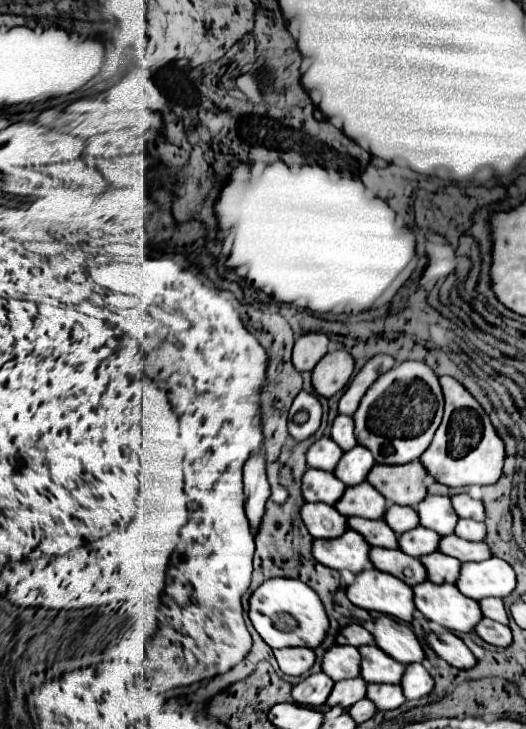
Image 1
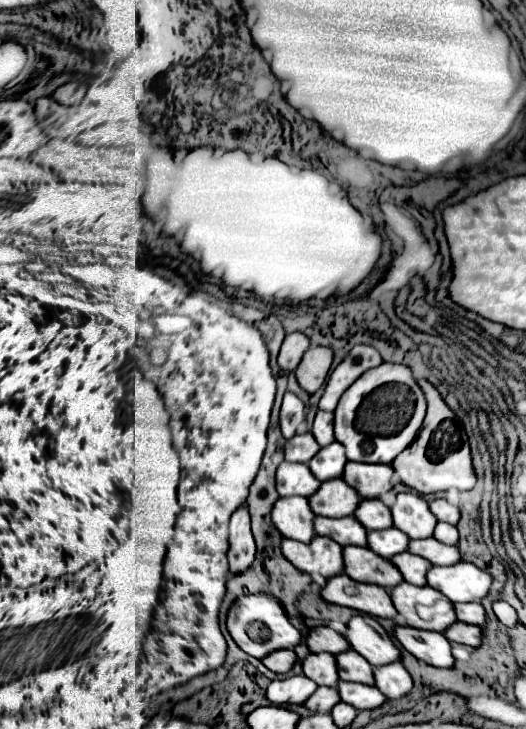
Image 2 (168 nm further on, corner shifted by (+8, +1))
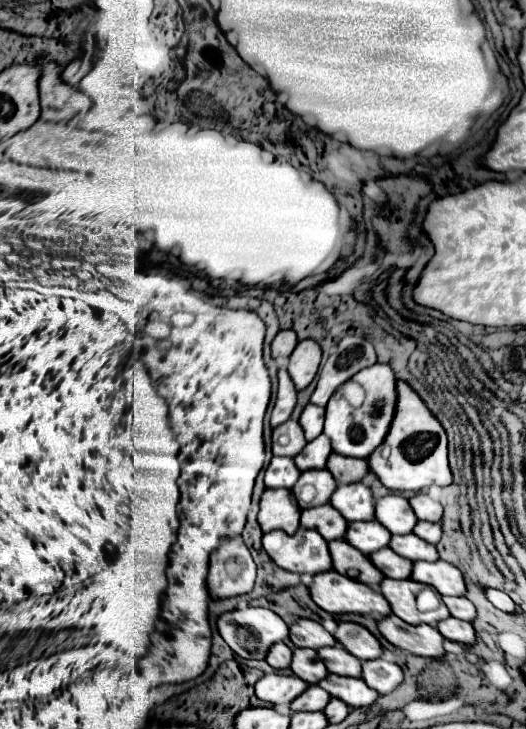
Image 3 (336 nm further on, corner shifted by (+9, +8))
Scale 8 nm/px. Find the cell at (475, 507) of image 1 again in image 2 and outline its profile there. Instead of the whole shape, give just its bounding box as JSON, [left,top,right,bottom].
[430,499,460,525]

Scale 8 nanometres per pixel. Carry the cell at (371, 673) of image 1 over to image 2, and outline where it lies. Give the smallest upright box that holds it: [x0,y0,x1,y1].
[336,649,374,685]

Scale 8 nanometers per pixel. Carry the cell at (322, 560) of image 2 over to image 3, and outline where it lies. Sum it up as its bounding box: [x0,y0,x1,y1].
[263,528,333,574]

